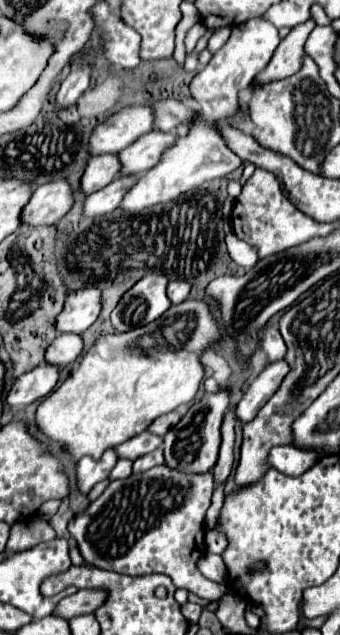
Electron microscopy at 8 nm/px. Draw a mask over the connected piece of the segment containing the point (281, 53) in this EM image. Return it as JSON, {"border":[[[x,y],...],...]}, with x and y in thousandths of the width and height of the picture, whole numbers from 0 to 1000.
{"border":[[[906,30],[906,33],[882,36],[876,43],[859,43],[859,49],[824,65],[818,77],[806,80],[806,90],[788,99],[782,112],[759,115],[759,124],[747,124],[747,131],[776,134],[806,124],[835,124],[847,118],[865,118],[865,112],[876,112],[876,106],[888,99],[894,65],[906,61],[906,55],[924,43],[929,43],[924,30]]]}

